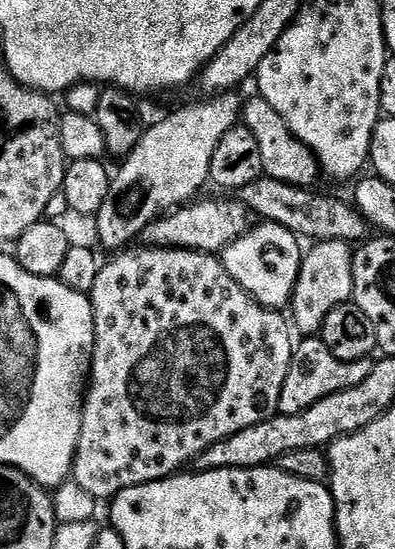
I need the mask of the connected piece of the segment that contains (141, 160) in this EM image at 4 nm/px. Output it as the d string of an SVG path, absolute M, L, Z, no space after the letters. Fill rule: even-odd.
M226 92L202 97L202 102L181 106L154 126L146 125L142 129L139 144L124 155L122 162L125 163L110 177L107 200L103 200L103 208L95 215L102 251L124 251L140 239L147 224L162 214L192 203L200 195L197 193L209 182L211 156L215 154L219 140L233 130L242 117L243 98L239 95Z

